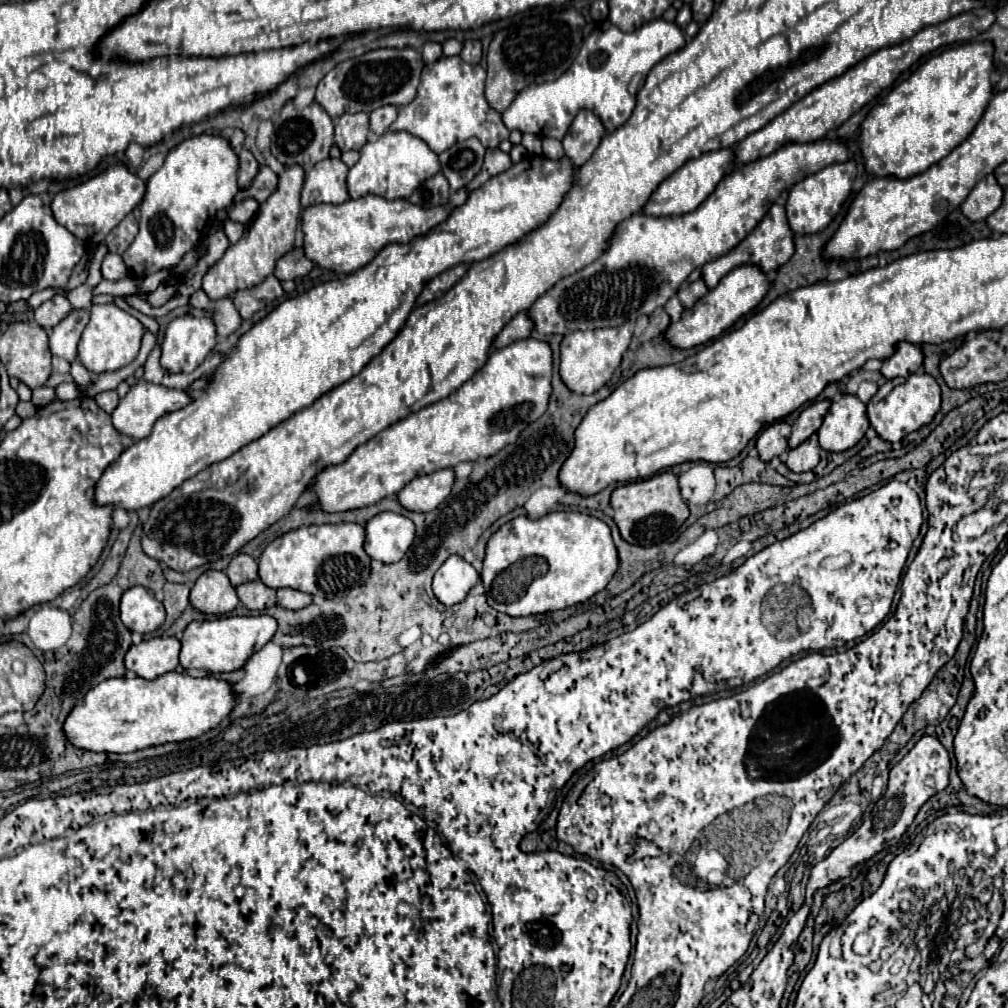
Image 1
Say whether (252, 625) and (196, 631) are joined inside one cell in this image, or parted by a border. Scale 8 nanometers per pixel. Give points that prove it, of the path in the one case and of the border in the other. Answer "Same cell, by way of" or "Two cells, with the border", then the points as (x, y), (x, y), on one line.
Same cell, by way of (235, 635)

